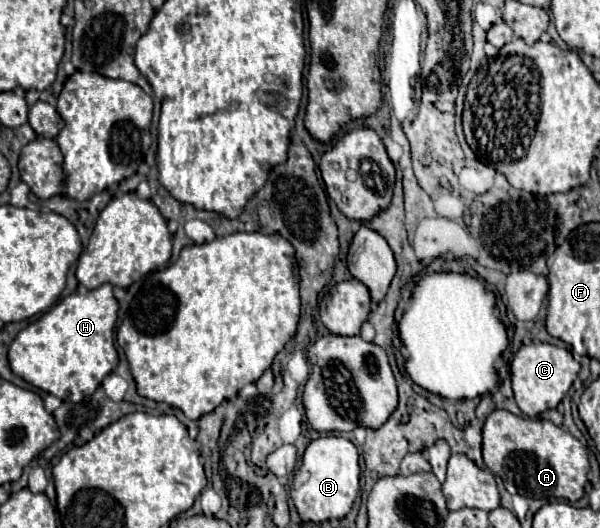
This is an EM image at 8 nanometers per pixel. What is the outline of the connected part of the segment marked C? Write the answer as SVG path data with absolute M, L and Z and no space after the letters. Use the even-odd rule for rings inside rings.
M544 342L522 346L514 354L514 360L510 364L510 380L512 380L512 390L518 408L530 418L536 418L538 414L556 408L560 400L566 396L566 392L570 390L572 382L576 380L578 370L580 364L566 348L544 344Z

